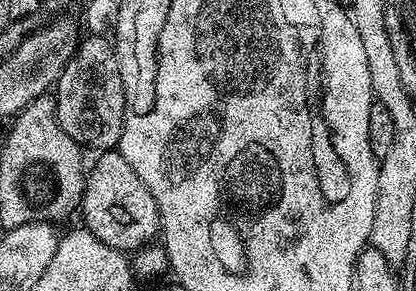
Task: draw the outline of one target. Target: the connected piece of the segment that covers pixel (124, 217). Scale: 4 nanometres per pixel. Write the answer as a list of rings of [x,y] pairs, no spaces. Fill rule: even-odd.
[[[112,148],[100,153],[96,158],[99,159],[92,166],[90,163],[85,174],[81,203],[82,225],[93,236],[97,236],[97,240],[109,244],[109,248],[134,252],[139,247],[148,245],[149,240],[154,239],[151,238],[154,234],[156,237],[160,233],[159,213],[157,212],[157,202],[153,200],[153,192],[149,192],[149,188],[145,188],[145,184],[141,184],[141,176],[137,176],[137,172],[133,172],[133,168],[129,168],[129,160],[125,160],[125,156],[119,153],[118,149]]]

